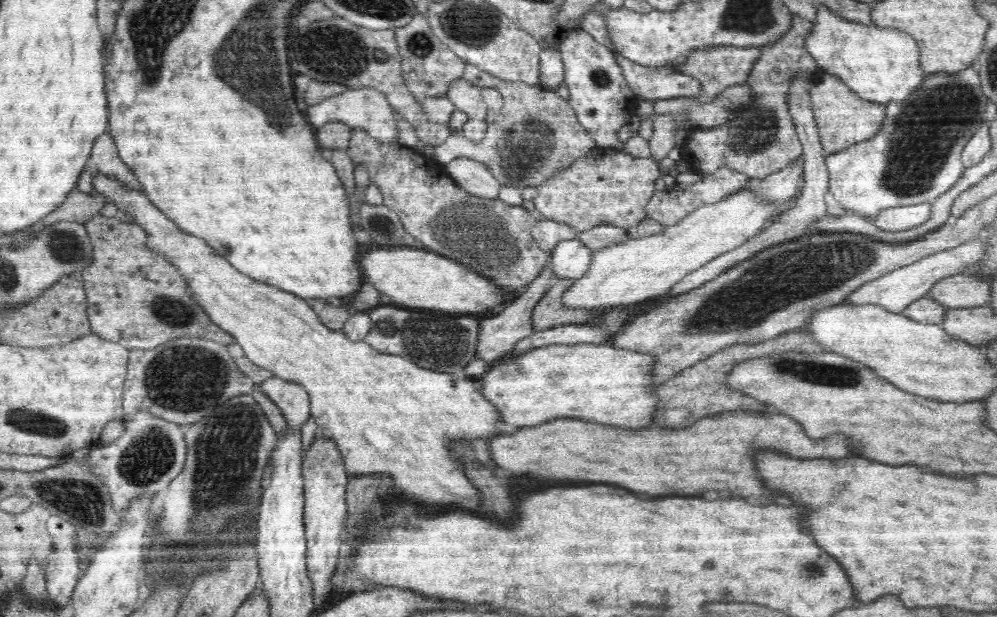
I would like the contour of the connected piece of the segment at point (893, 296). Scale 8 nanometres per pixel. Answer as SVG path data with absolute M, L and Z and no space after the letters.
M981 239L968 242L962 247L952 248L951 251L936 252L914 264L902 267L898 271L889 272L887 275L861 285L854 292L849 293L844 300L844 305L878 306L893 313L901 313L912 302L926 297L932 286L941 278L954 276L958 272L963 274L966 266L978 264L981 253Z

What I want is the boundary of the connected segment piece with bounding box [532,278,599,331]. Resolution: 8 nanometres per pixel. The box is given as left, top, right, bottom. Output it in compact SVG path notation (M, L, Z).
M556 279L554 286L547 290L540 303L532 312L532 328L538 331L571 324L584 324L593 321L598 316L599 310L565 310L561 298L575 279Z

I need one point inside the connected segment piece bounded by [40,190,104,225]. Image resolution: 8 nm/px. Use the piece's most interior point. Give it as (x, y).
(79, 207)

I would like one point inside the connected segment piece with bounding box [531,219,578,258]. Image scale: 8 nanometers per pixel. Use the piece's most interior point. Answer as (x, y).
(547, 233)

